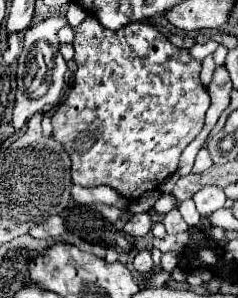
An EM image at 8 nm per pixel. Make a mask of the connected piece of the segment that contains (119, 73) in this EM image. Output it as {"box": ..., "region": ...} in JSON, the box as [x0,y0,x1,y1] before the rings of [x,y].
{"box":[51,17,209,201],"region":[[[87,17],[73,29],[75,39],[75,83],[67,99],[51,115],[53,137],[63,145],[71,159],[71,179],[75,185],[111,185],[129,201],[145,191],[157,189],[179,167],[183,149],[197,137],[209,109],[207,89],[199,83],[201,63],[187,49],[177,49],[149,23],[125,25],[117,31],[103,27],[95,17]]]}

